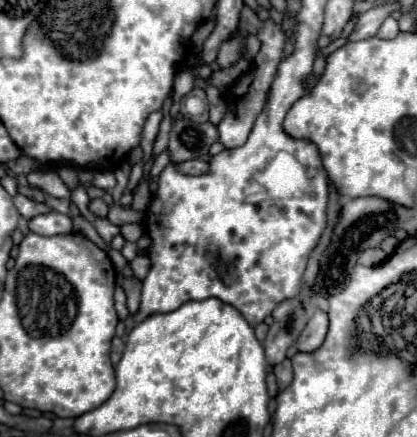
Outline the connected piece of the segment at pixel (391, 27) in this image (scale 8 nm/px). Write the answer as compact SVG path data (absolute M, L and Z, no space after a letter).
M389 17L389 19L385 19L385 23L381 25L381 29L379 29L377 37L379 37L379 39L393 39L393 37L397 37L397 33L399 33L397 19Z

